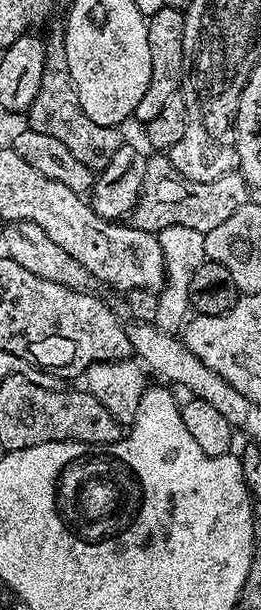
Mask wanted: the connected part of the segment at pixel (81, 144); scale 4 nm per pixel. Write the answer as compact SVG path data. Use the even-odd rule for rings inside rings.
M56 31L56 34L46 41L48 54L46 55L46 67L42 75L42 87L38 87L38 95L34 95L34 103L26 114L27 128L34 131L42 131L42 135L50 135L53 139L59 139L65 147L86 167L93 171L105 169L114 159L114 151L125 144L126 137L119 132L119 128L102 123L94 123L86 111L82 111L82 103L78 103L78 91L70 79L70 71L66 63L66 47L64 46L63 32Z

